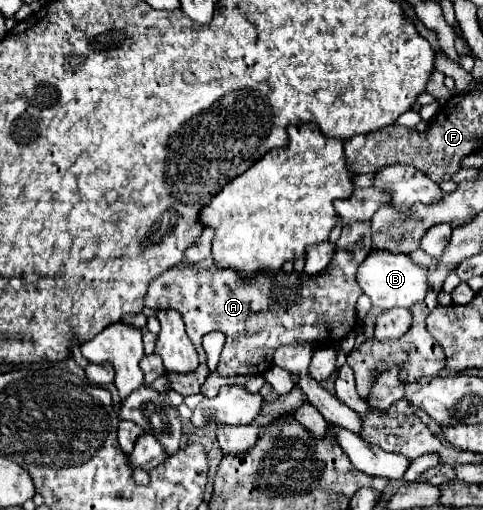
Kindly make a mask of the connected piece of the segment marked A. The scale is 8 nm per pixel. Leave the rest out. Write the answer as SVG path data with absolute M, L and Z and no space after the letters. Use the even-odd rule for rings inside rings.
M354 221L344 225L336 247L344 255L336 255L330 265L330 295L326 279L306 273L272 273L272 281L278 277L286 277L290 281L270 285L270 293L262 293L262 281L256 279L250 281L250 285L242 285L232 269L214 269L210 259L198 265L178 263L174 269L168 269L162 273L162 277L152 281L146 295L146 305L156 309L176 309L184 317L190 339L200 355L200 367L194 373L170 375L170 387L184 397L200 391L204 379L210 375L206 353L202 349L202 337L210 331L222 331L226 335L220 363L216 367L218 375L222 377L262 375L266 369L270 369L272 355L280 345L316 341L318 345L332 347L340 343L340 339L356 325L356 299L362 295L362 289L356 283L354 273L372 249L370 223ZM320 281L326 283L322 285Z

